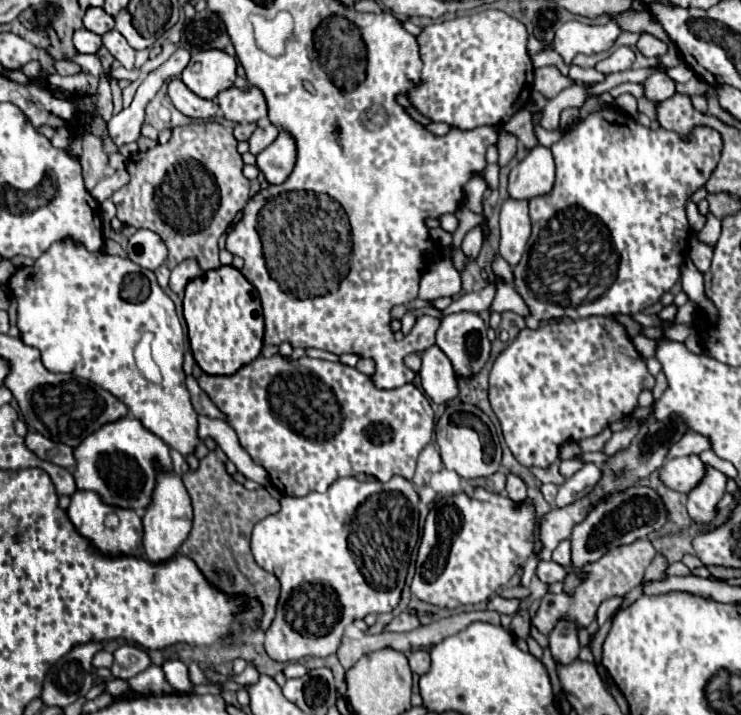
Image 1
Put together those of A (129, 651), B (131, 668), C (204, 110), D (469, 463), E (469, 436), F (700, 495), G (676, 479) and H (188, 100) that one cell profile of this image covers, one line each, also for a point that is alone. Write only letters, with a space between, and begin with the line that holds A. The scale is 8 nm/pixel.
A B
C H
D E
F
G

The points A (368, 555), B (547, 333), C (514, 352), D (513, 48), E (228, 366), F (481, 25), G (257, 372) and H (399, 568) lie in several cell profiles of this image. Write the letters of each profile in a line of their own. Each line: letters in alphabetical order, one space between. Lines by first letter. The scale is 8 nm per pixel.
A H
B C
D F
E
G

